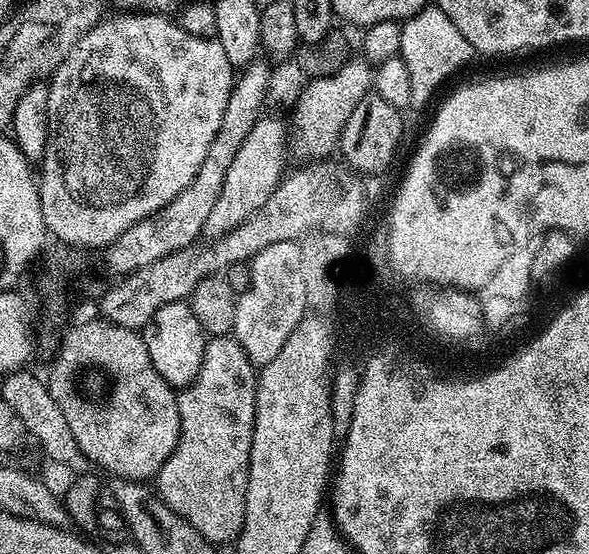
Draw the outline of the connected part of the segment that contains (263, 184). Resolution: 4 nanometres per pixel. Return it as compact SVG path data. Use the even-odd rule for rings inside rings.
M262 116L249 127L247 138L240 146L236 156L232 156L232 165L228 168L228 176L224 176L224 188L220 188L220 196L216 196L216 205L202 229L207 239L219 238L232 228L244 224L264 204L268 204L268 196L276 192L287 173L286 154L288 156L288 126L278 118Z

